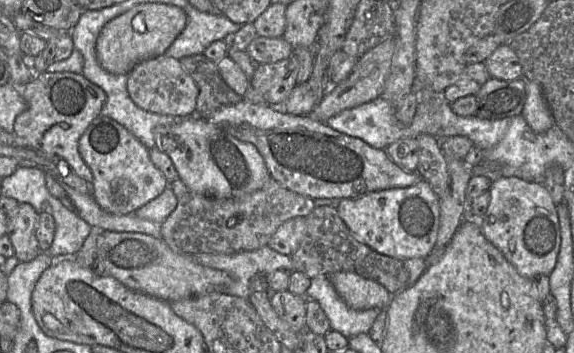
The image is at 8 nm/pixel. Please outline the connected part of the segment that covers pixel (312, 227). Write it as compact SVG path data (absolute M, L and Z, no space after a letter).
M318 206L305 217L305 231L297 250L290 256L295 270L302 272L312 279L318 275L331 275L336 272L347 271L371 279L387 289L391 295L410 287L421 277L428 265L425 259L397 259L373 250L355 237L338 215L335 206Z

